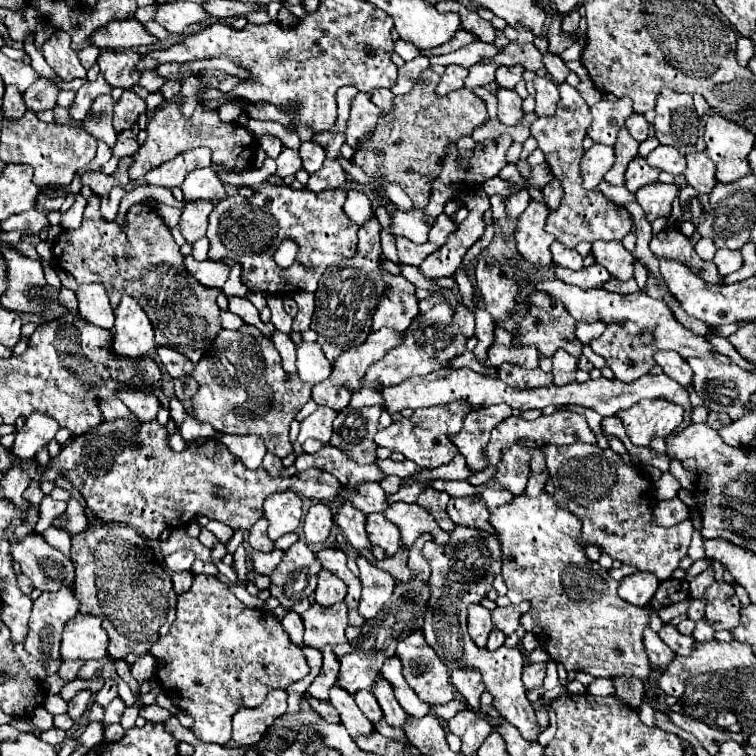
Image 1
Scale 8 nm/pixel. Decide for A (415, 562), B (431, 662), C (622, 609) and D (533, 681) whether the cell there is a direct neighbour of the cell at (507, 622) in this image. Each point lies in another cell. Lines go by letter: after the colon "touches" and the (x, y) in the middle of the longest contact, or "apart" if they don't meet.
A: apart
B: apart
C: touches (521, 616)
D: apart

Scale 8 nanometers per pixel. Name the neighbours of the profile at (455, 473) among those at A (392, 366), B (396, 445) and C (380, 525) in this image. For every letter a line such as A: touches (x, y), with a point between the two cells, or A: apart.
A: apart
B: touches (443, 464)
C: apart

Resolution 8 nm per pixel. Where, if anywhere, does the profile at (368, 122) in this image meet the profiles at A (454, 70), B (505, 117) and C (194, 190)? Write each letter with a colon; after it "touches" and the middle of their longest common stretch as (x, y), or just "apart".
A: apart
B: apart
C: apart

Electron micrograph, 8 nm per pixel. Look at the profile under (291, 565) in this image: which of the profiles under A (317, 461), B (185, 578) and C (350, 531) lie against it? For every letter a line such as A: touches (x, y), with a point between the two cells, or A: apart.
A: apart
B: apart
C: apart

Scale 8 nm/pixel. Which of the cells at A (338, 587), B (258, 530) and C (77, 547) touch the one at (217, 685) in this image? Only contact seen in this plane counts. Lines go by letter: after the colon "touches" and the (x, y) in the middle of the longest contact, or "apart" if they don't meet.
A: apart
B: apart
C: touches (169, 626)

